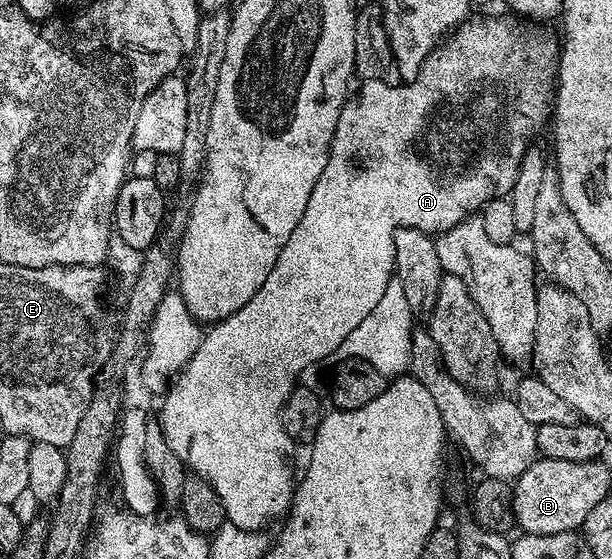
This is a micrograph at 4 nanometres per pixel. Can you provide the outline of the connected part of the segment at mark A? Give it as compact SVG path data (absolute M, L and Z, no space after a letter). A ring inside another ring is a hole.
M475 17L463 22L435 50L427 56L421 67L419 77L415 81L386 85L376 81L364 81L358 87L359 94L348 96L343 105L341 119L337 119L337 131L331 140L329 159L325 163L325 171L321 171L321 179L313 187L313 195L309 195L309 203L305 207L305 215L301 215L301 223L293 227L293 235L289 235L289 243L281 251L273 271L269 271L269 279L261 283L257 295L224 321L216 321L203 334L203 341L197 351L189 359L189 363L179 370L177 376L170 382L171 390L163 401L163 434L171 450L182 459L184 466L194 476L201 477L212 485L221 499L227 512L227 521L239 529L254 529L256 531L267 527L270 521L278 522L286 518L291 499L297 488L297 469L291 466L291 449L293 442L285 435L283 426L283 404L291 390L296 388L299 376L310 365L318 361L334 358L337 347L364 321L381 303L381 295L385 295L385 287L395 277L395 244L393 235L403 227L413 227L417 231L425 231L438 235L449 231L466 217L478 214L486 201L494 197L510 194L513 183L517 179L517 171L521 167L521 159L529 147L527 137L531 137L543 124L548 124L553 113L553 102L557 88L557 70L559 68L558 40L547 41L539 33L522 33L514 29L507 21L499 17Z

